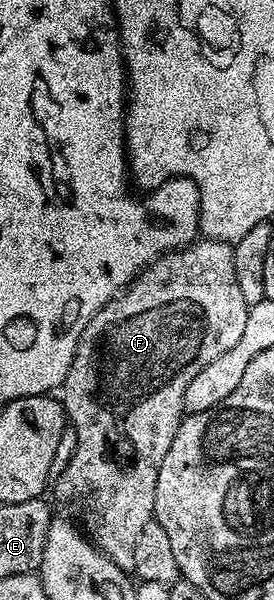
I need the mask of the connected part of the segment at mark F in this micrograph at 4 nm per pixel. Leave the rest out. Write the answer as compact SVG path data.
M201 237L198 240L198 243L197 241L190 242L188 247L178 247L176 251L165 252L161 258L150 263L121 294L114 297L107 305L103 305L99 313L91 317L91 321L87 321L87 329L83 329L83 337L79 337L77 352L71 361L71 369L63 384L65 414L72 431L77 434L77 444L67 469L63 474L56 476L51 492L53 491L54 497L70 511L68 514L83 524L83 531L89 542L111 561L115 561L115 565L119 565L127 572L132 572L135 565L135 544L139 541L139 532L143 530L143 525L147 525L153 519L155 481L159 481L159 465L163 465L163 457L167 457L167 449L171 449L171 441L175 441L175 433L179 429L181 420L187 414L185 409L187 385L195 381L195 373L199 373L199 369L211 365L215 357L223 357L223 353L227 353L227 349L231 349L231 345L239 341L239 336L247 325L249 304L243 301L243 293L239 293L239 281L235 281L232 246L218 239Z

